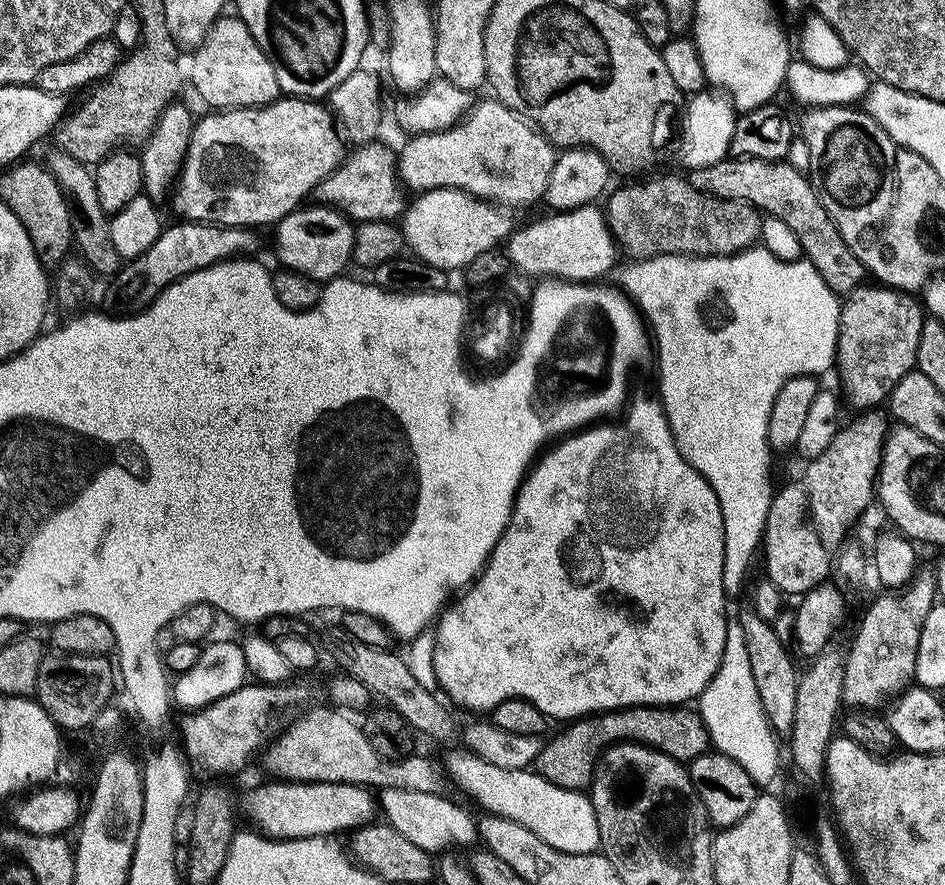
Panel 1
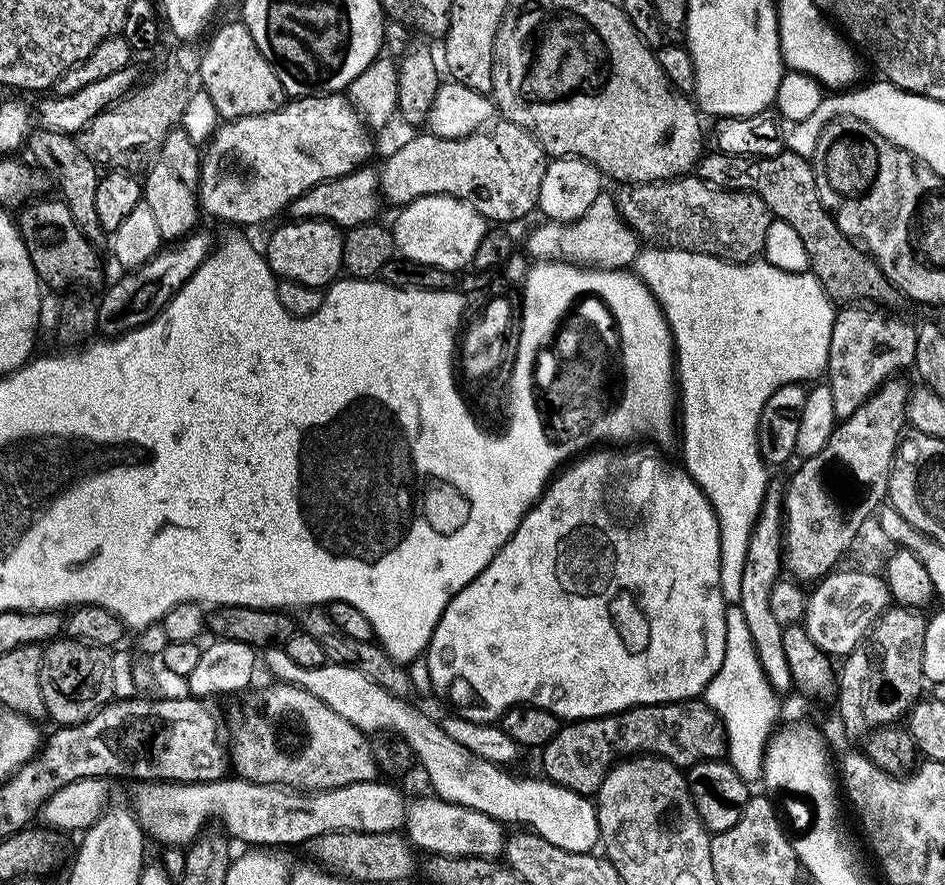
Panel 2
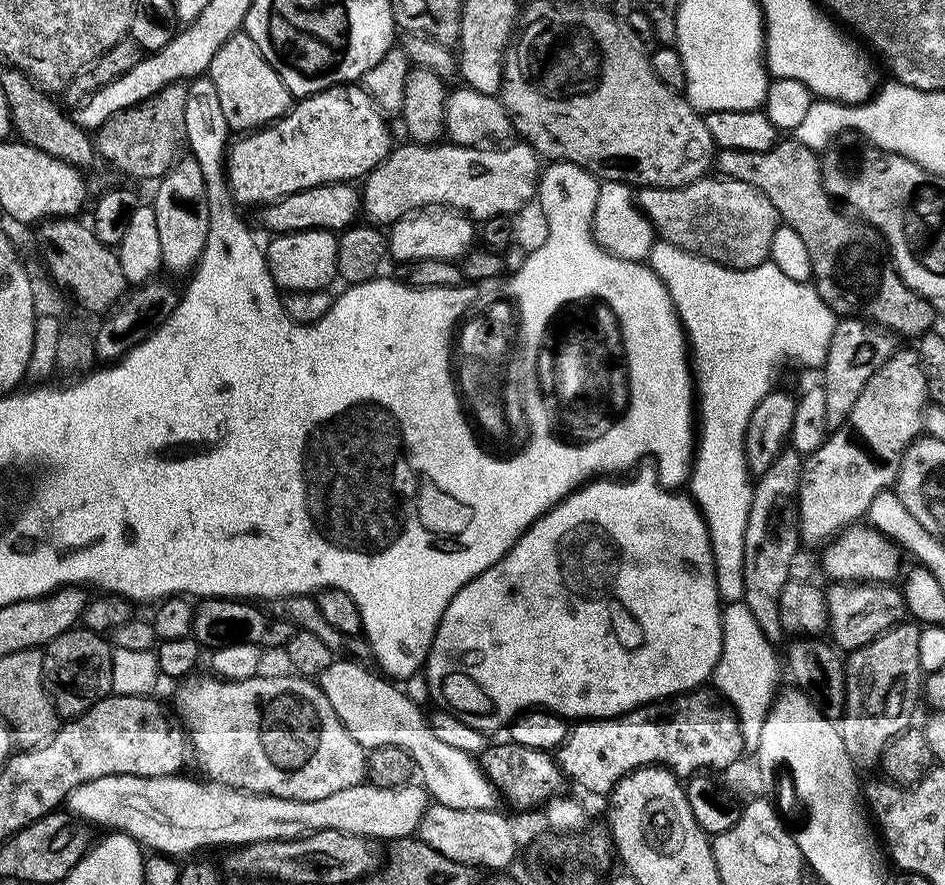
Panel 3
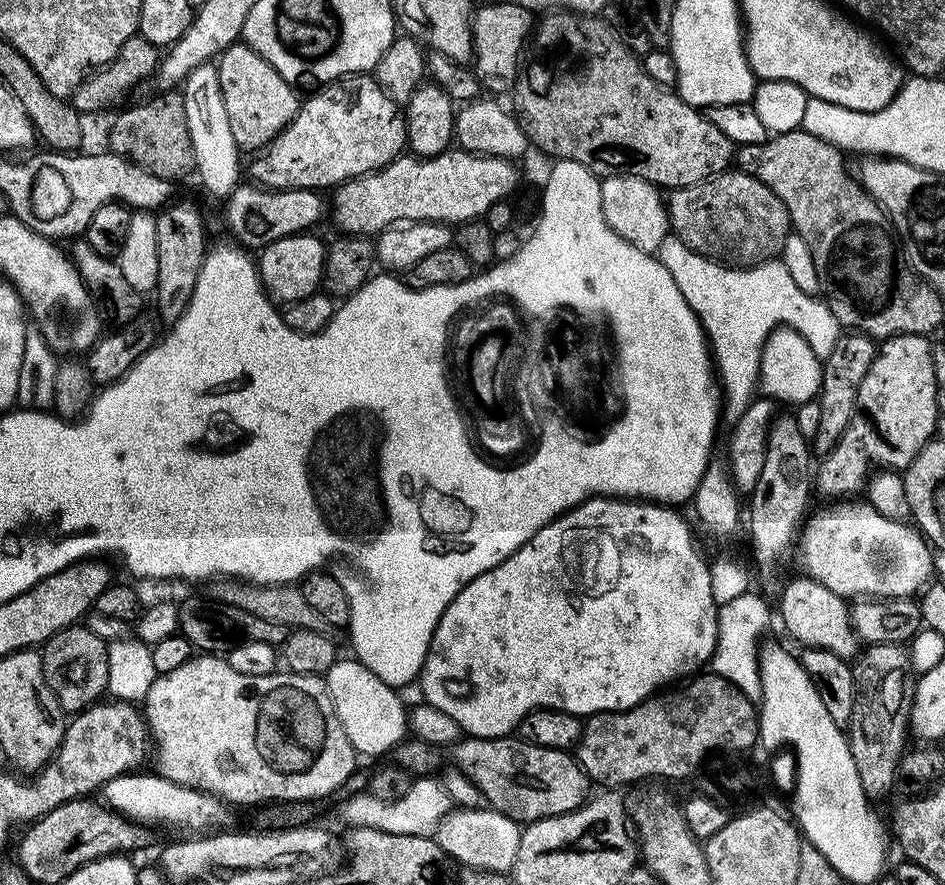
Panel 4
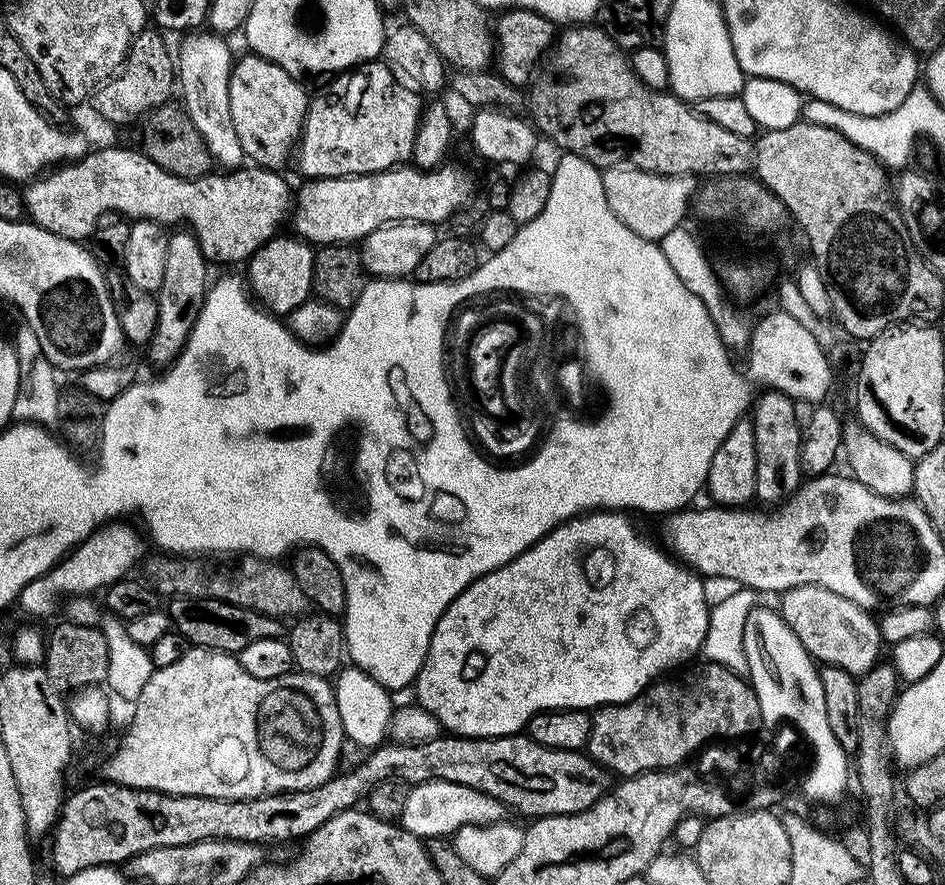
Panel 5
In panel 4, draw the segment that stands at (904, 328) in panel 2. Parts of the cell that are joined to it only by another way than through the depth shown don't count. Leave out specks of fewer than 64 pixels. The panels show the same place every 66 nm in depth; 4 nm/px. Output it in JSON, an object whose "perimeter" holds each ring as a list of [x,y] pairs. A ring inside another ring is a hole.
{"perimeter":[[[852,330],[842,334],[834,346],[834,350],[826,357],[823,357],[823,372],[821,374],[821,386],[818,395],[820,405],[818,406],[818,426],[814,437],[814,448],[820,454],[827,454],[840,443],[842,434],[849,431],[852,416],[857,415],[856,395],[862,378],[870,370],[874,362],[878,344],[873,337],[859,331]]]}

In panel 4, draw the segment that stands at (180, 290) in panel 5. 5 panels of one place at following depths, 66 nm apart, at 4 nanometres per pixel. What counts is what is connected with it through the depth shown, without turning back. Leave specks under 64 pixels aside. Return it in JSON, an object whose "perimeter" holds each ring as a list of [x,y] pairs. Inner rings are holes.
{"perimeter":[[[180,200],[169,203],[159,209],[156,216],[158,226],[158,282],[154,289],[156,296],[156,308],[160,311],[160,316],[168,326],[175,324],[177,318],[186,310],[190,298],[194,294],[194,286],[198,286],[198,274],[204,265],[206,247],[204,248],[204,220],[200,217],[200,212],[188,200]]]}

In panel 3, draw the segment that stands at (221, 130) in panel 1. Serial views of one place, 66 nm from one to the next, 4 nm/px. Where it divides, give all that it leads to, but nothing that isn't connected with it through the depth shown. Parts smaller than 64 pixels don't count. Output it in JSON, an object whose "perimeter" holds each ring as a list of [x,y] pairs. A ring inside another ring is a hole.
{"perimeter":[[[356,82],[334,84],[325,92],[315,92],[293,103],[285,116],[274,124],[257,128],[231,141],[226,153],[226,179],[231,198],[237,205],[274,204],[284,196],[310,186],[354,182],[369,174],[385,160],[392,149],[390,132],[377,122],[378,110],[363,85]]]}

